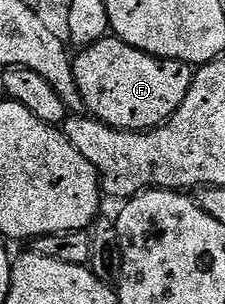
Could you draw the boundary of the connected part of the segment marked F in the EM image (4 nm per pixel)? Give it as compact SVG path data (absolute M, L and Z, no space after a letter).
M116 36L101 38L82 49L72 61L86 111L116 130L153 130L162 126L183 104L195 73L187 62L157 58Z

